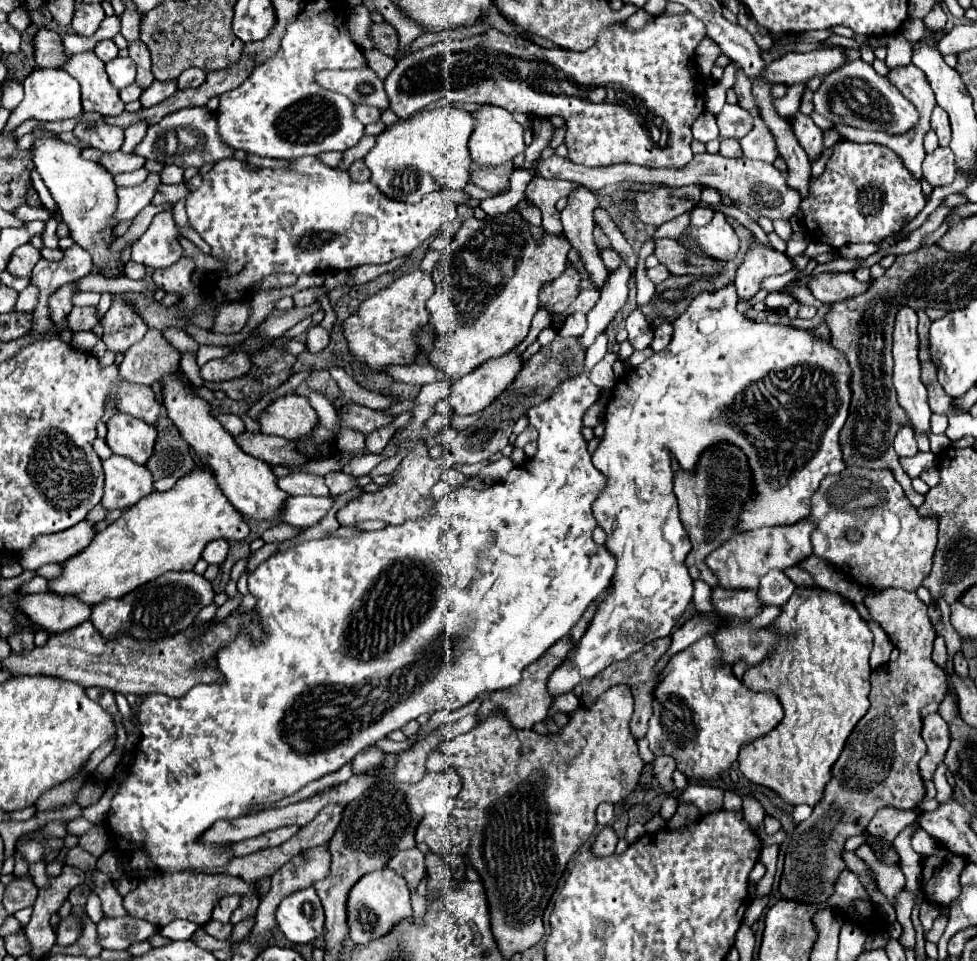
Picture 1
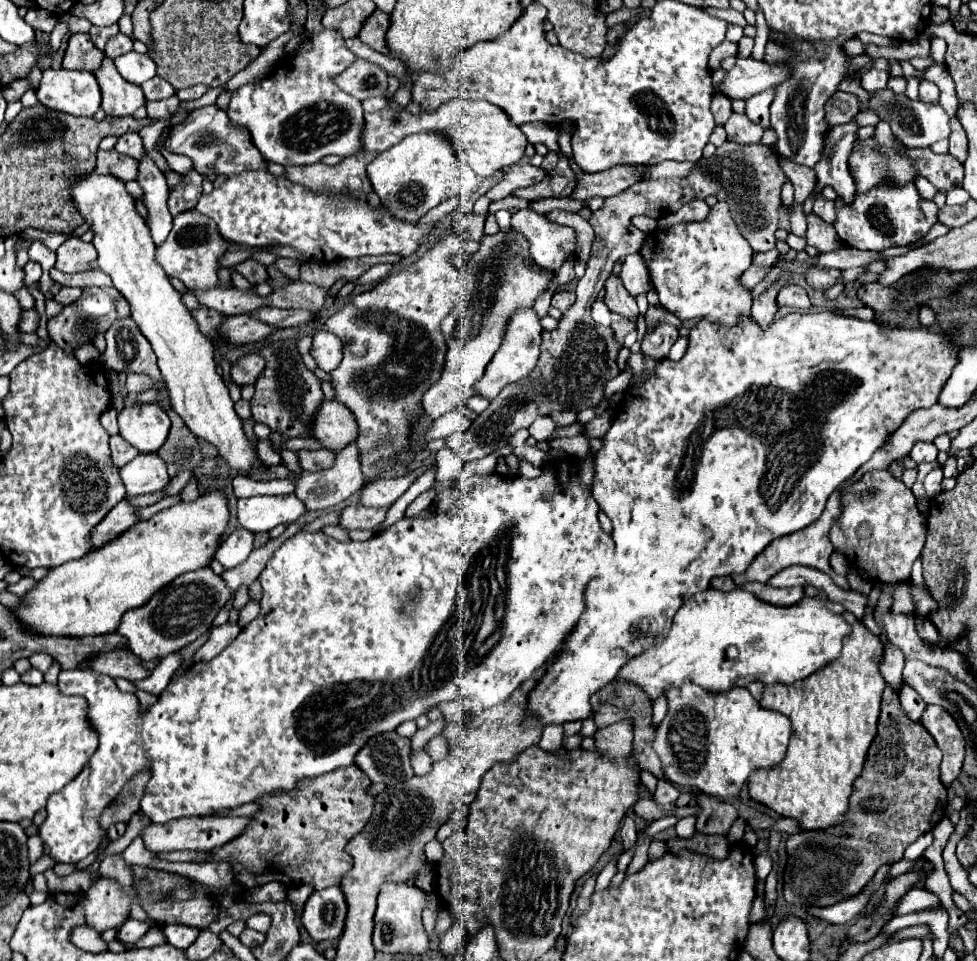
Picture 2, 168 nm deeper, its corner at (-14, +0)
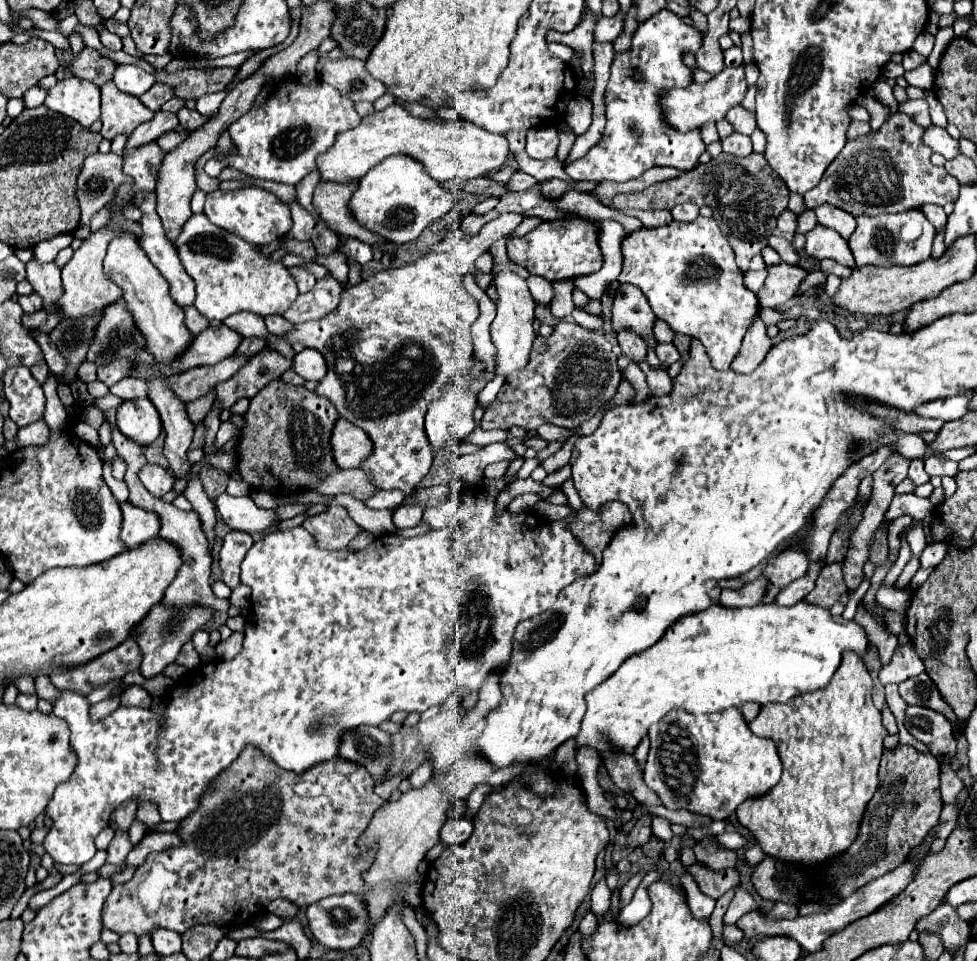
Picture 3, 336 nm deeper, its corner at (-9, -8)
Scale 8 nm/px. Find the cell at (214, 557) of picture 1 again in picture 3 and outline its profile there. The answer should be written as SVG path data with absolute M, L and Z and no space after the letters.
M233 530L225 536L223 548L221 548L221 570L223 570L223 582L233 590L241 584L239 580L239 564L243 562L243 556L253 546L253 538L247 532Z

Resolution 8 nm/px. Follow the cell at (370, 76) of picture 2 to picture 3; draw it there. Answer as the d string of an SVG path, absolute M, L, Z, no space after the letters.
M321 58L317 62L317 74L323 82L337 88L349 100L369 100L375 102L385 94L385 86L369 76L365 70L365 62L357 58L341 58L329 60Z

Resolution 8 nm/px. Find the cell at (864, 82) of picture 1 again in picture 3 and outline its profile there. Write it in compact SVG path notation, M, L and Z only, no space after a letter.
M931 124L929 128L925 128L923 142L927 142L933 152L945 156L945 160L953 160L959 156L959 142L953 140L941 126Z

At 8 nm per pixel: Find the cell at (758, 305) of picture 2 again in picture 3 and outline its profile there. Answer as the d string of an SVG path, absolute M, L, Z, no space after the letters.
M757 318L747 330L739 356L731 362L731 370L737 374L751 374L765 360L769 348L771 340L765 334L765 324L761 322L761 318Z

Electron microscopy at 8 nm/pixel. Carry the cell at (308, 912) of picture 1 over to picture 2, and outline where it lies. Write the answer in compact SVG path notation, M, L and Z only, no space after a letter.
M338 886L316 890L306 900L300 922L306 932L316 940L336 940L344 928L346 904Z

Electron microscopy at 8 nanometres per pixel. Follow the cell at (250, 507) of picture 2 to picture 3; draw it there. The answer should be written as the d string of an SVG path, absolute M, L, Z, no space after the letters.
M219 494L215 498L215 506L225 520L225 524L231 530L243 530L243 532L263 532L271 524L277 522L277 516L273 510L257 508L251 500L251 496L229 496Z

